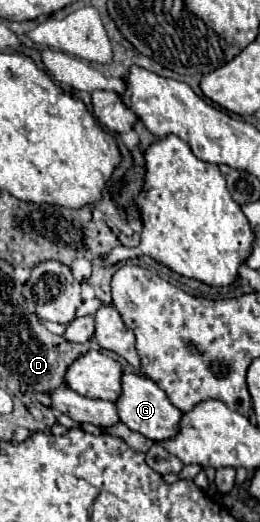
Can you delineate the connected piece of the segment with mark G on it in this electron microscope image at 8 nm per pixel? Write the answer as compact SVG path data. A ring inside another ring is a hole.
M125 372L123 374L123 394L115 406L117 406L119 418L123 424L127 424L133 432L139 432L153 442L159 442L159 440L163 442L163 440L175 438L179 434L179 428L181 428L179 422L181 422L183 412L179 408L175 408L169 402L167 394L149 378L141 378L137 374Z

